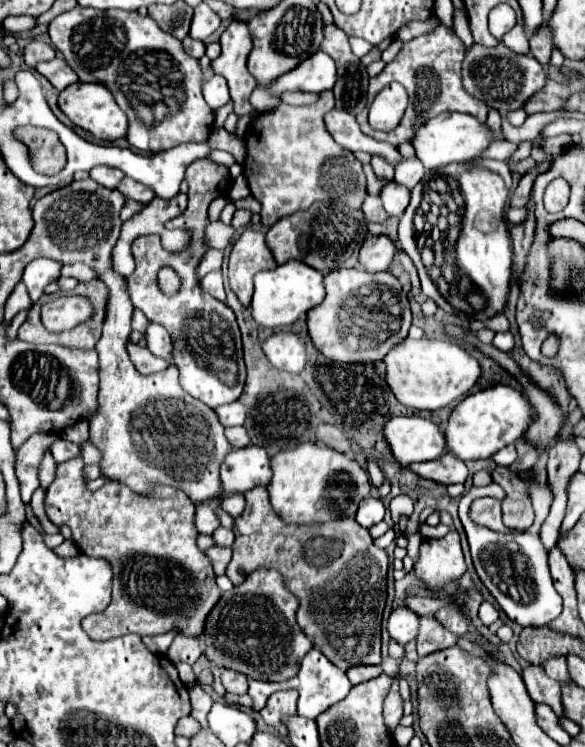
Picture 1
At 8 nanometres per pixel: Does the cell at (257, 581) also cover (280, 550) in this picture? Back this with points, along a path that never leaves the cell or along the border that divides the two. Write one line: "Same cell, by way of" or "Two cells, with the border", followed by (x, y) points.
Two cells, with the border (233, 585), (240, 585), (256, 570), (277, 570), (281, 577), (283, 577), (288, 590), (296, 596), (299, 602), (296, 618), (302, 632), (311, 640)

